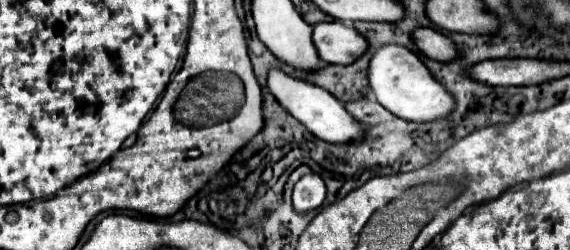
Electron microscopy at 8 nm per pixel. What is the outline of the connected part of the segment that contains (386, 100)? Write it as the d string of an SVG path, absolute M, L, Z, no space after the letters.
M384 45L382 49L378 49L370 59L368 79L376 101L400 119L414 123L428 123L448 117L456 109L456 99L452 97L452 93L446 91L446 87L432 77L432 73L420 61L420 57L406 47Z

